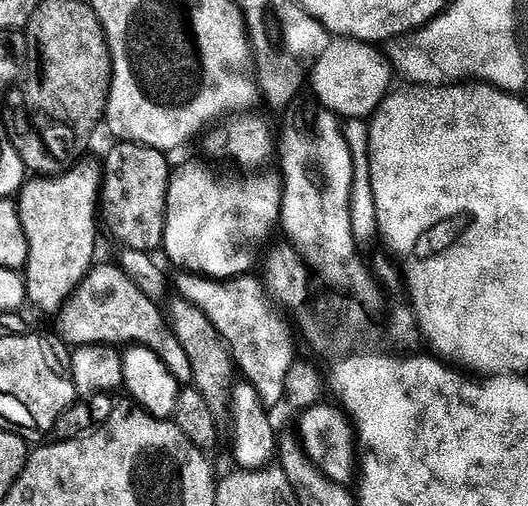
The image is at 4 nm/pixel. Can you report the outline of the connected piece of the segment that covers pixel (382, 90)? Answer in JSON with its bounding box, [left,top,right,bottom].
[310,38,394,121]

